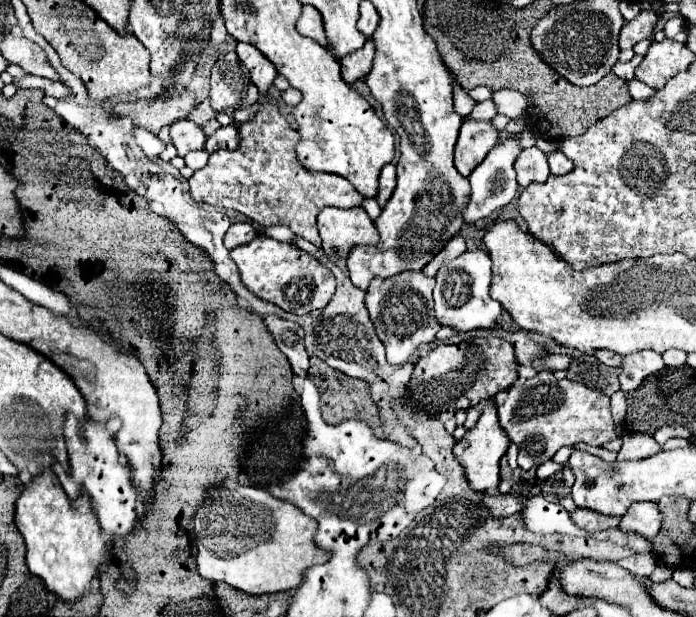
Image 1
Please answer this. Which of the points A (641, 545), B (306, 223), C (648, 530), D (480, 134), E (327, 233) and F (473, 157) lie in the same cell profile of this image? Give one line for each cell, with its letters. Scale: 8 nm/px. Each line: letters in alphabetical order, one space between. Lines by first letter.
A
B
C
D F
E

